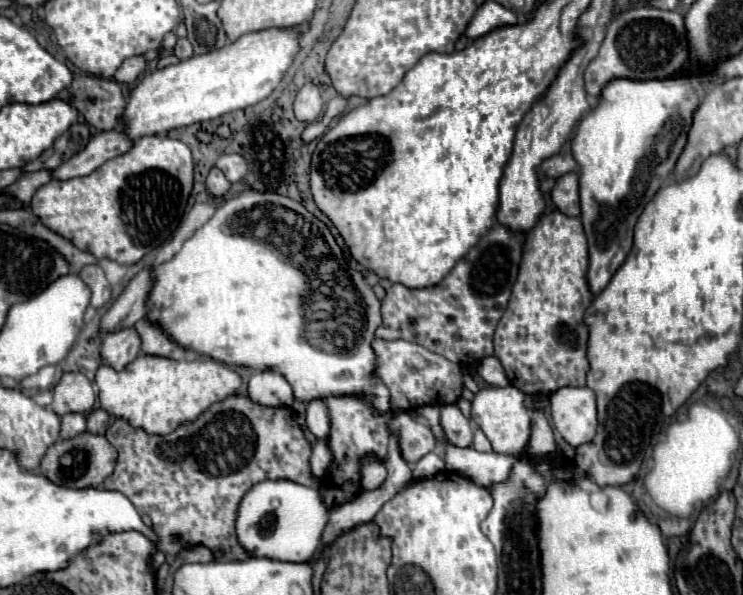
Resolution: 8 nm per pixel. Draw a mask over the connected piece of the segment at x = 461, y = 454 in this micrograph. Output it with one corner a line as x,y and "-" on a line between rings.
446,443
446,469
456,471
486,489
490,489
492,483
500,483
510,477
514,465
512,461
516,461
514,455
502,455
494,451
480,453
472,447
460,449

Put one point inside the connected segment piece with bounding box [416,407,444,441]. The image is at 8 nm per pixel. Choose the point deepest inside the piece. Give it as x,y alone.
432,414

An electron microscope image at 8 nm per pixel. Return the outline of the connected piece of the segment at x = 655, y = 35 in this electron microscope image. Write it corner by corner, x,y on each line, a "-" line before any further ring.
634,5
608,23
606,39
584,73
586,91
592,97
598,97
600,89
610,79
664,79
688,65
688,41
682,15
678,11
662,11
648,5

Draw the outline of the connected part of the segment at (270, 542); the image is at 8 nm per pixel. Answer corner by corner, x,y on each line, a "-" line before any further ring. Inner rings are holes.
264,481
244,495
236,519
236,535
254,557
268,557
278,561
308,561
312,559
330,509
324,505
318,489
288,483

